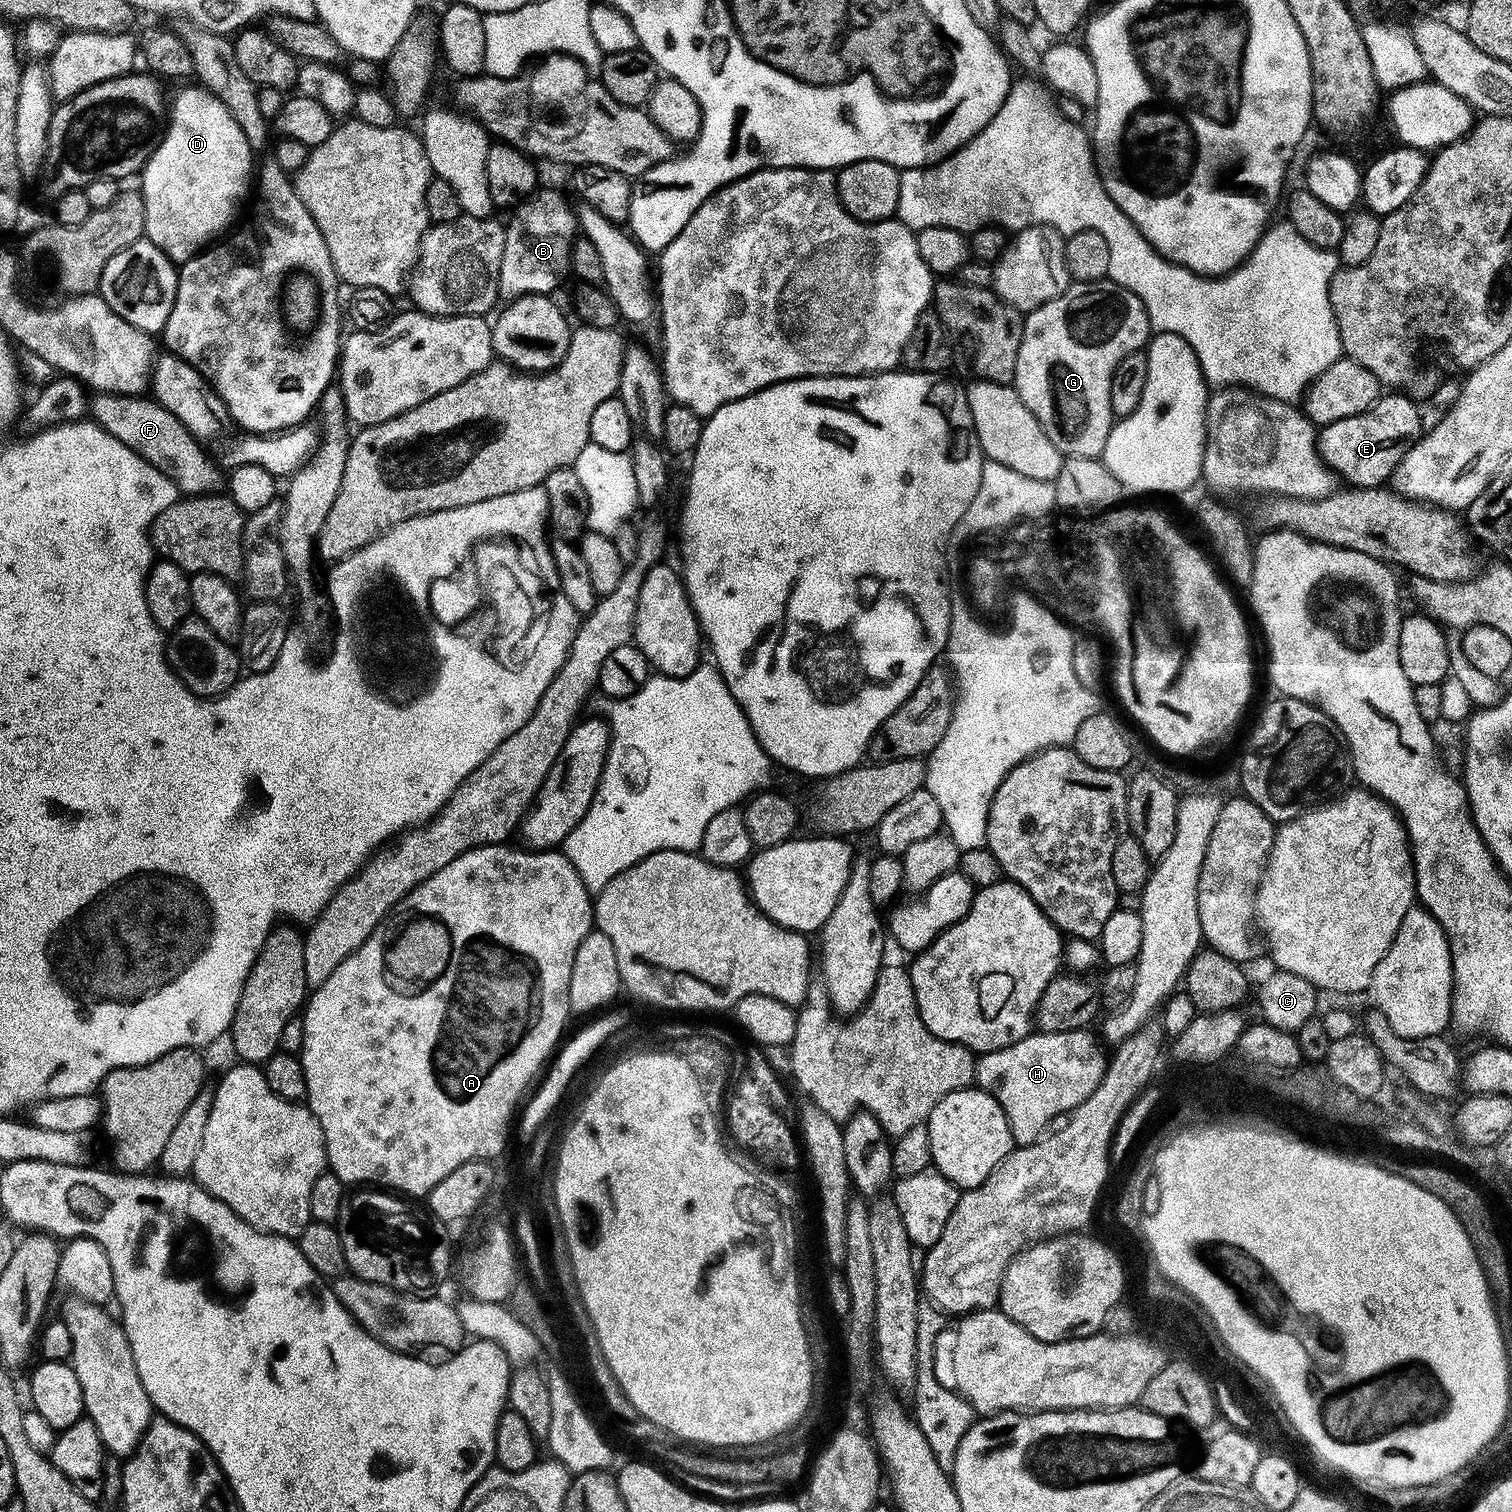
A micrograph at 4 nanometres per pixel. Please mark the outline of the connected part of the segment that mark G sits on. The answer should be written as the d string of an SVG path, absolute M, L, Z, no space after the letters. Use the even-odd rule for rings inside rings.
M1107 278L1095 280L1094 282L1090 282L1087 286L1080 286L1077 287L1077 289L1077 292L1075 292L1075 290L1065 292L1064 295L1054 298L1042 306L1038 306L1032 312L1024 316L1022 346L1018 346L1018 366L1016 367L1014 387L1016 393L1022 398L1022 402L1026 402L1030 414L1034 414L1034 418L1038 418L1042 430L1046 430L1046 438L1050 438L1050 442L1054 442L1054 446L1058 446L1058 450L1065 457L1081 456L1082 458L1095 460L1103 457L1106 438L1110 434L1114 423L1114 417L1110 410L1110 378L1114 374L1118 362L1122 362L1122 358L1126 358L1126 354L1141 351L1141 349L1147 345L1150 339L1150 325L1148 315L1140 299L1130 290L1118 286L1113 280Z

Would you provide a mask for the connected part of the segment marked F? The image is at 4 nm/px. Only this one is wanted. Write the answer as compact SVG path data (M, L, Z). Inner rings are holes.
M97 393L89 401L89 415L93 423L113 434L128 449L134 450L144 461L166 474L183 495L213 495L224 484L224 476L217 463L202 450L196 437L153 397Z

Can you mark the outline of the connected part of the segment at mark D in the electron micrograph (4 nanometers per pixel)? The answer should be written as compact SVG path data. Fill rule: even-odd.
M194 86L182 89L173 100L171 97L165 134L160 145L153 150L152 157L144 163L144 171L139 177L141 180L138 188L146 206L144 231L147 239L158 245L173 262L189 260L205 246L211 245L221 235L219 232L223 228L233 227L232 219L235 218L244 195L247 192L249 195L250 181L254 176L252 159L254 153L247 144L246 135L214 93L201 86Z

